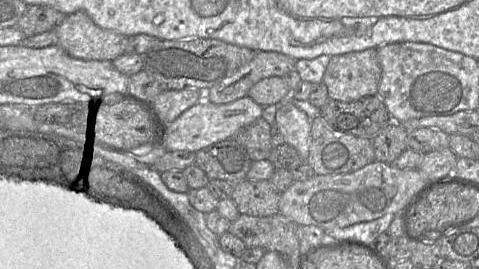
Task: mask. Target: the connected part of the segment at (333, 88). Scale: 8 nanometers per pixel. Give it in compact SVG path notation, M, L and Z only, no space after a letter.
M369 48L331 56L322 82L329 98L352 102L377 95L380 78L377 49Z

